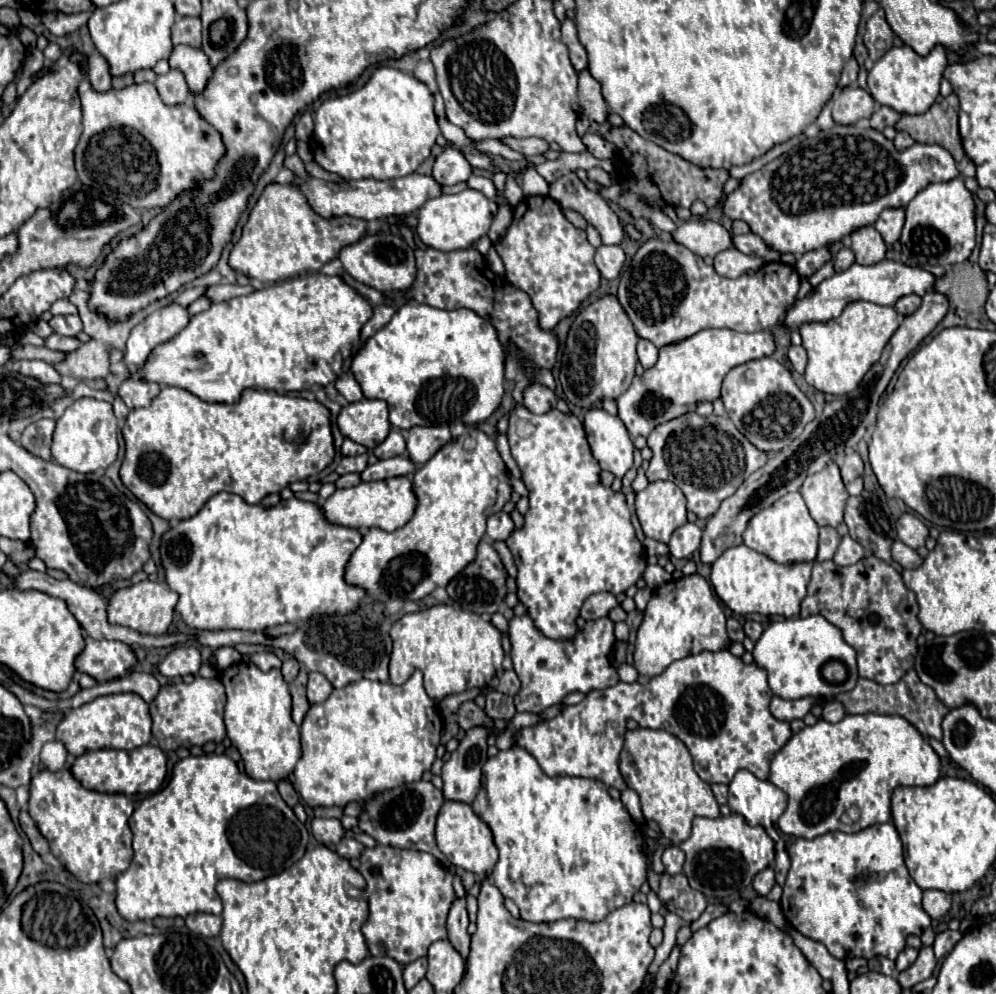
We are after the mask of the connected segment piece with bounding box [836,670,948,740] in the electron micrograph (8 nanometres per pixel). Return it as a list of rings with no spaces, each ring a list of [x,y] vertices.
[[[910,670],[900,682],[890,684],[890,686],[882,686],[882,684],[876,684],[874,680],[860,678],[852,692],[844,692],[844,694],[836,696],[836,700],[840,700],[846,706],[848,714],[866,714],[866,712],[900,714],[906,720],[910,720],[924,736],[942,740],[940,720],[944,718],[944,712],[948,712],[948,708],[938,700],[938,696],[932,688],[928,688],[924,682],[918,680],[918,674],[914,670]]]

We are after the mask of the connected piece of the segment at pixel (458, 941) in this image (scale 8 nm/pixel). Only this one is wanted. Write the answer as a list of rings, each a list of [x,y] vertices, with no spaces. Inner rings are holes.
[[[456,900],[450,908],[448,914],[448,940],[450,944],[456,948],[456,952],[468,960],[468,952],[470,952],[470,934],[466,932],[468,928],[468,914],[466,914],[466,900]]]

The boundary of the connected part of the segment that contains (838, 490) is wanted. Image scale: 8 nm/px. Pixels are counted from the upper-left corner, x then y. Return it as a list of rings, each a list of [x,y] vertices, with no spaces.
[[[828,462],[824,470],[808,476],[800,494],[818,526],[838,526],[844,520],[848,492],[840,478],[840,468]]]

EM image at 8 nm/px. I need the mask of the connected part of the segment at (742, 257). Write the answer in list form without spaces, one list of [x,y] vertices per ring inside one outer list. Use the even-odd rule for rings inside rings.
[[[736,248],[724,250],[724,252],[716,254],[716,258],[714,258],[716,272],[720,276],[726,276],[726,278],[738,278],[744,272],[748,272],[748,270],[760,270],[762,266],[764,266],[764,260],[760,260],[756,256],[742,254]]]

